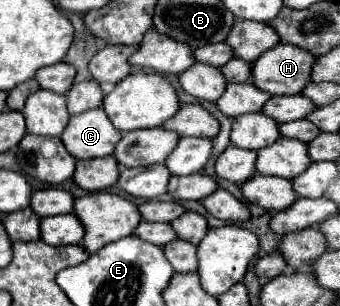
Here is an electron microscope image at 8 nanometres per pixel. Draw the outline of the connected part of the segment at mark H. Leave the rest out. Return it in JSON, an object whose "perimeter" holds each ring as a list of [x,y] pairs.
{"perimeter":[[[277,44],[251,66],[251,82],[273,96],[299,94],[309,82],[313,56],[291,44]]]}

